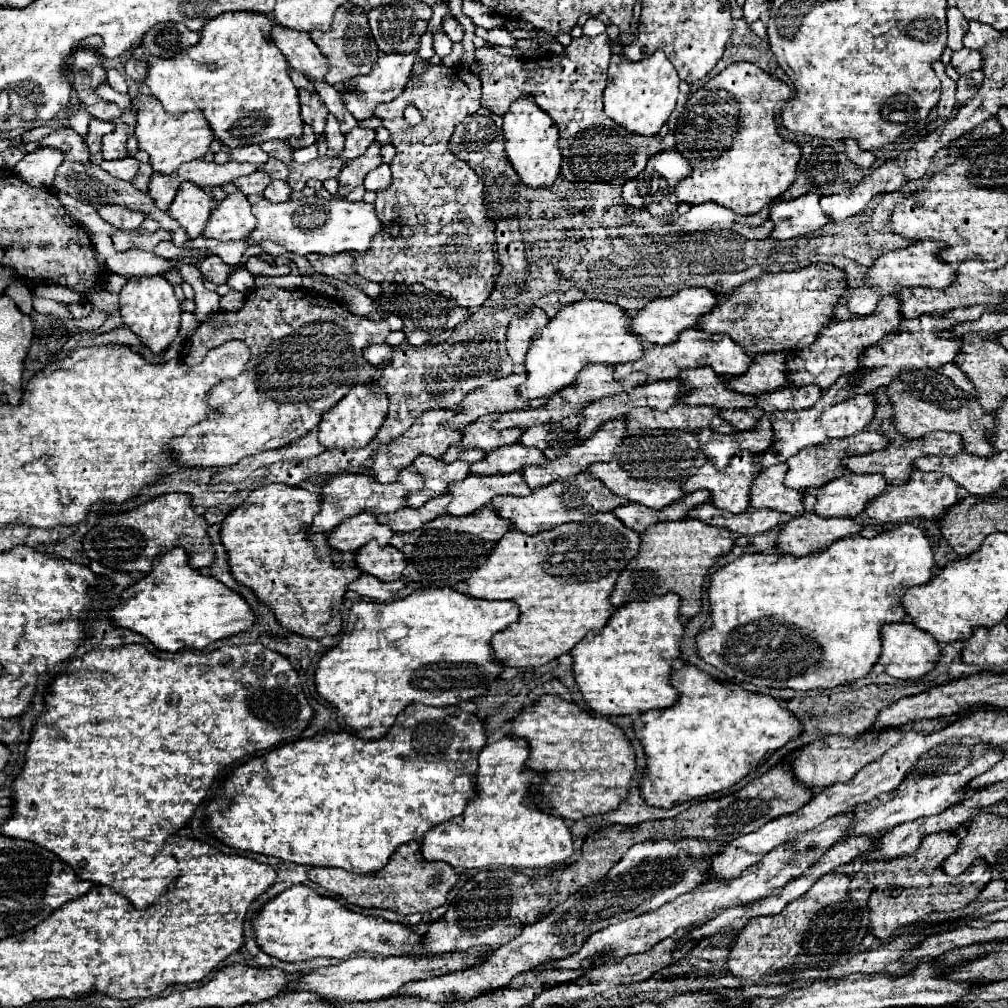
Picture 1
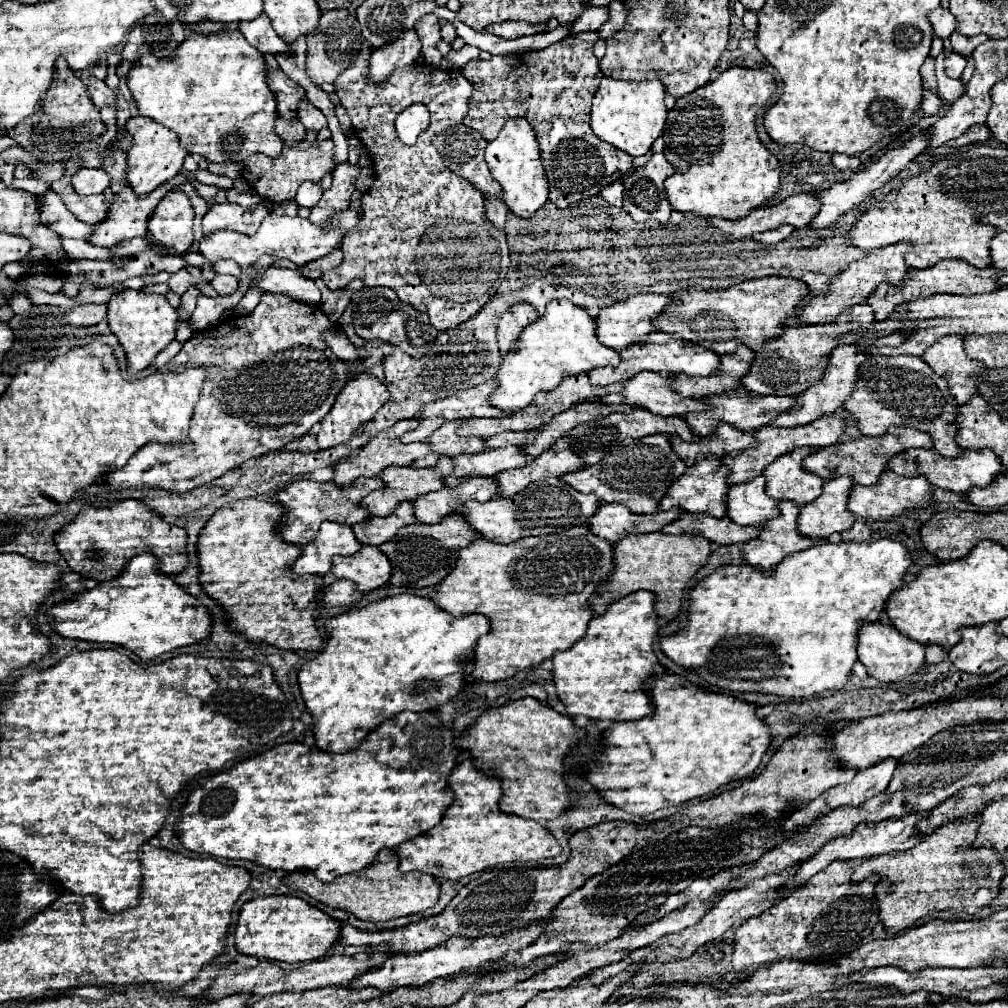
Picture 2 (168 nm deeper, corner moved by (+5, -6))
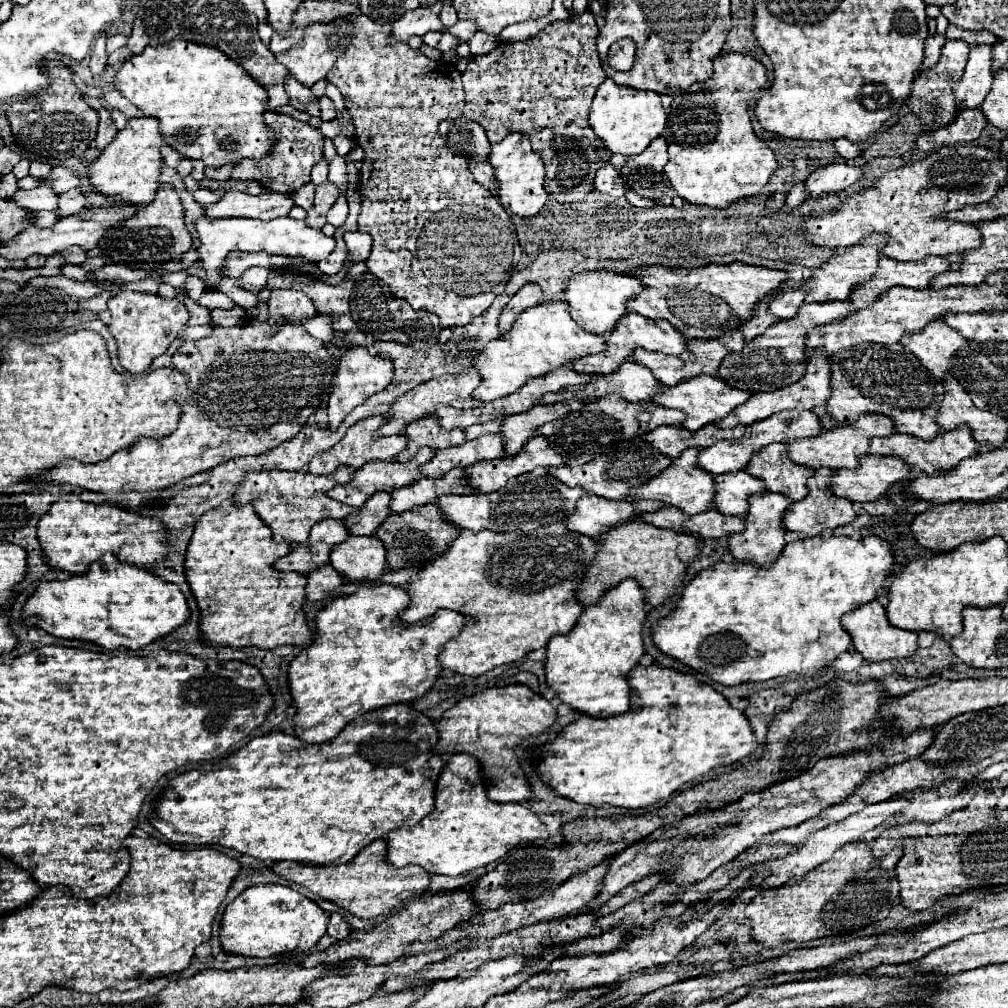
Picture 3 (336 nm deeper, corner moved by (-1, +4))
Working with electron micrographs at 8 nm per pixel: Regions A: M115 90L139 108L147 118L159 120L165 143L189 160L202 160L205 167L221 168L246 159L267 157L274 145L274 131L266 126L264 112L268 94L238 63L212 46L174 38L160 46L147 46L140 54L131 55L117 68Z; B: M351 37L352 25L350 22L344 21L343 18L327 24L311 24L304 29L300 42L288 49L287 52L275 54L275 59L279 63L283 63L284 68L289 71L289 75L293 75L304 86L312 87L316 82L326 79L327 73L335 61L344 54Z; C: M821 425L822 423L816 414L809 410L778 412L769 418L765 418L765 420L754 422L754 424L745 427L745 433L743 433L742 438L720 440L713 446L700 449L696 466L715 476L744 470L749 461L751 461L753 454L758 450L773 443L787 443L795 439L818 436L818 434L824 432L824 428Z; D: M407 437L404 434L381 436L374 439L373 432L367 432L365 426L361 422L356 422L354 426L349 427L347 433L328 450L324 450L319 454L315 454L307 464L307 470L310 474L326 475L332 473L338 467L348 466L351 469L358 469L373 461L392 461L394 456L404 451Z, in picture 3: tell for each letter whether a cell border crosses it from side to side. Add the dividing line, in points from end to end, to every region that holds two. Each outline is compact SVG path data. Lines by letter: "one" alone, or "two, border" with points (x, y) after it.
A: one
B: one
C: one
D: one

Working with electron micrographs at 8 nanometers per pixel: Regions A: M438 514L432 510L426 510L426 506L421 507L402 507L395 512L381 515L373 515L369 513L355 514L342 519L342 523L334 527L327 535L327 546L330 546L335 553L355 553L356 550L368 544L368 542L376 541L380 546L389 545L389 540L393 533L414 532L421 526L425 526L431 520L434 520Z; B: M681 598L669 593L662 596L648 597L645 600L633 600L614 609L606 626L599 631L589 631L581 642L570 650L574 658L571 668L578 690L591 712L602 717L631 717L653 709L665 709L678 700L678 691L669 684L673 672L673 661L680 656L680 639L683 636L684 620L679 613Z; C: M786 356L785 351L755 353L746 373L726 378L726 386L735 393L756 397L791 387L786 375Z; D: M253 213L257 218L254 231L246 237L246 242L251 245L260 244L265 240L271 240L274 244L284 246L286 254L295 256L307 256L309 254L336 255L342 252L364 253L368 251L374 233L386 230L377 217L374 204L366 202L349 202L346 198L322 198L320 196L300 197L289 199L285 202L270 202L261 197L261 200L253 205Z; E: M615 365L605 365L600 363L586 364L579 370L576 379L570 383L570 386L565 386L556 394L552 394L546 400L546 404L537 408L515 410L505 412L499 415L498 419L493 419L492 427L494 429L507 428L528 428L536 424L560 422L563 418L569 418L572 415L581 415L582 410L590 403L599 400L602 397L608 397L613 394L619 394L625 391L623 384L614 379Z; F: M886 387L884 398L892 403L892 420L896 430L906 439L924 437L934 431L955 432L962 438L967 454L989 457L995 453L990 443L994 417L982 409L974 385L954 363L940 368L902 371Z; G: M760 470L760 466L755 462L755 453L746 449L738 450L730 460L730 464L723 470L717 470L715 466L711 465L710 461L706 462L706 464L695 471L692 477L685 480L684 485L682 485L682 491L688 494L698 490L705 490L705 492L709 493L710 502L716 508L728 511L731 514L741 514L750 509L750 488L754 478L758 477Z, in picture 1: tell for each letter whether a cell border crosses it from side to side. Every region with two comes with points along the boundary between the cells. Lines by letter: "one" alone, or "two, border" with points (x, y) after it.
A: two, border (377, 515), (375, 518), (380, 523), (387, 525), (393, 532)
B: one
C: one
D: one
E: one
F: one
G: one

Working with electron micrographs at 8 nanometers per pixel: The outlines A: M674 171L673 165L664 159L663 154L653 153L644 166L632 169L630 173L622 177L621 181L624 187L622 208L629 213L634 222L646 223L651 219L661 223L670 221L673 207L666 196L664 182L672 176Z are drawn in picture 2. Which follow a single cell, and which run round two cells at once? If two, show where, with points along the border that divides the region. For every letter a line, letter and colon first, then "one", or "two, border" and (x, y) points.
A: one

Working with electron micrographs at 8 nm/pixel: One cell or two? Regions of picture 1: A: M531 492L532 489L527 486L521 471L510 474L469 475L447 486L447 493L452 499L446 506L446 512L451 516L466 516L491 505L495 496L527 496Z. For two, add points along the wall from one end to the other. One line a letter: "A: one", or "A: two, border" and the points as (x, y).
A: one

